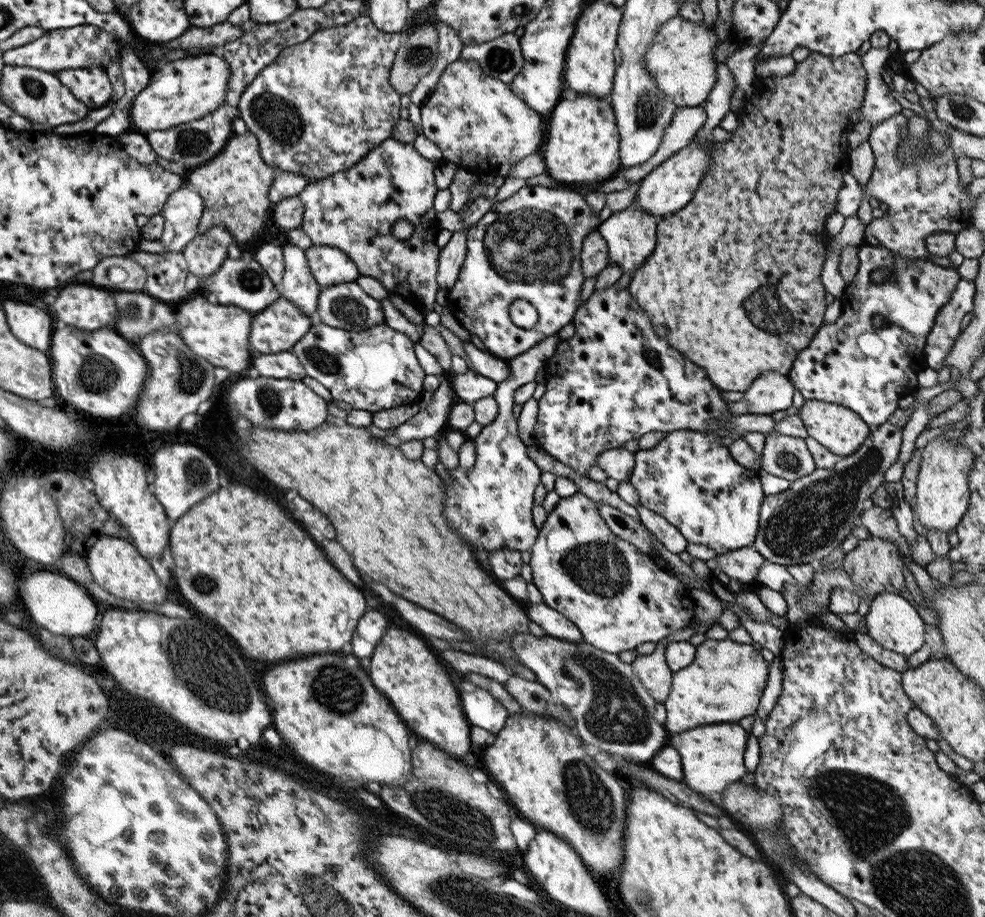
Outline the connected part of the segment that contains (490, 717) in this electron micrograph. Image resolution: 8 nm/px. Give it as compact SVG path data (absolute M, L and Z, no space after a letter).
M465 682L462 690L459 691L462 708L464 709L466 718L472 726L478 726L484 730L488 730L494 734L500 732L505 725L506 719L509 717L509 712L505 706L490 694L485 688L477 687L476 685Z

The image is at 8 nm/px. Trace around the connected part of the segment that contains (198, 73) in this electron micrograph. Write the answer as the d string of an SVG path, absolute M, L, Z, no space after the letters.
M222 54L172 57L152 72L146 88L134 97L130 130L147 135L152 130L168 130L178 124L200 120L216 111L228 96L230 73Z

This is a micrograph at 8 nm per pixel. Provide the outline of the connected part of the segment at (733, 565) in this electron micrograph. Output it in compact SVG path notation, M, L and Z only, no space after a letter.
M753 546L739 548L716 557L717 570L726 573L732 580L747 585L755 584L755 578L767 561Z

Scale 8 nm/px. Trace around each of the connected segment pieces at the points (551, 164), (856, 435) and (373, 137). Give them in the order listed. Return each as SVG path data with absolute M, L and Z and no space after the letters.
M577 95L574 100L562 98L552 112L552 120L548 124L548 132L546 132L544 148L542 148L546 172L556 182L562 182L563 188L582 192L590 191L590 187L602 185L605 181L618 175L622 168L619 144L616 118L609 100L598 100L598 98L588 95Z
M808 400L799 409L798 416L802 419L807 434L830 452L839 455L840 458L850 456L850 454L856 452L856 449L861 447L861 444L872 431L872 428L856 412L845 406L832 404L831 402Z
M364 13L346 24L319 30L304 42L290 43L284 50L281 50L281 54L278 54L268 66L261 68L261 71L250 81L250 84L246 86L244 92L240 95L240 102L238 102L240 115L238 118L242 119L248 127L248 131L256 136L259 153L264 159L264 163L271 165L279 172L292 172L292 174L304 176L311 183L316 180L324 180L328 176L332 177L338 172L342 172L342 170L352 168L356 162L360 162L364 158L364 155L371 148L384 143L384 140L388 140L388 138L394 138L392 134L394 134L396 122L401 119L400 109L402 106L399 92L396 92L396 89L389 83L389 72L401 43L401 33L386 32L376 28L372 19Z

